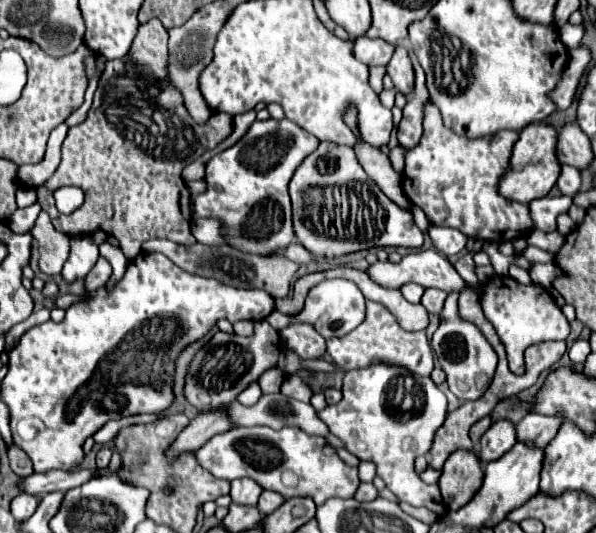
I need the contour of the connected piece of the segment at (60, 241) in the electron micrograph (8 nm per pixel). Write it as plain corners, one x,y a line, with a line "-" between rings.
41,211
35,226
29,230
29,234
39,244
39,268
47,276
55,276
61,272
61,266
65,264
65,258
69,256
69,236
55,230
51,224
51,218
45,211

